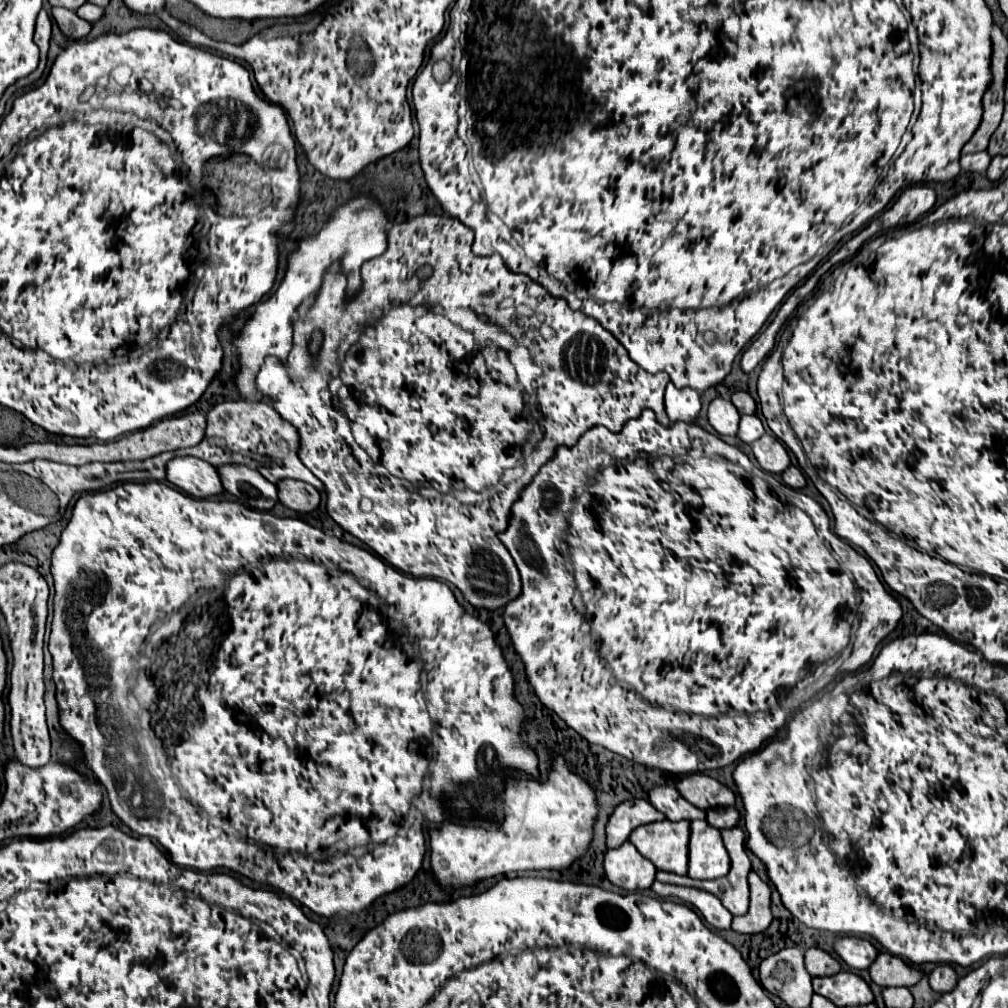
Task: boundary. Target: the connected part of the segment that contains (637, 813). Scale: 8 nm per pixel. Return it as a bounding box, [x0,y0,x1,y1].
[606,800,664,848]

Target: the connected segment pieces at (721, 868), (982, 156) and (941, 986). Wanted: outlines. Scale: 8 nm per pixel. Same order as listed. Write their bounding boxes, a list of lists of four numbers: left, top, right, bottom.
[[688,820,730,878],[960,152,990,174],[930,964,958,994]]

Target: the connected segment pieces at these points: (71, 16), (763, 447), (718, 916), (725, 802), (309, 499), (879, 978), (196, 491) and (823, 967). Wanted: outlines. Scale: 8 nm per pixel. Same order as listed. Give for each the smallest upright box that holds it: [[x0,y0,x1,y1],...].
[[52,8,90,40],[752,434,790,474],[652,882,732,930],[674,774,734,810],[278,480,320,512],[868,952,922,988],[166,456,224,498],[804,948,842,976]]

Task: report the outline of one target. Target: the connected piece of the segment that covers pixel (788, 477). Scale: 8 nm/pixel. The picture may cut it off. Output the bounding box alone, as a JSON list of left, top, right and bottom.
[782,466,806,490]

